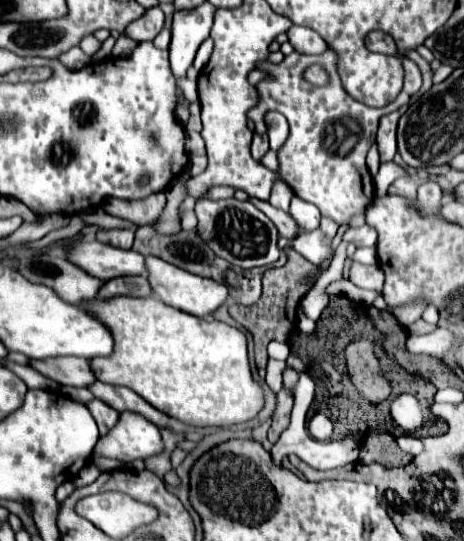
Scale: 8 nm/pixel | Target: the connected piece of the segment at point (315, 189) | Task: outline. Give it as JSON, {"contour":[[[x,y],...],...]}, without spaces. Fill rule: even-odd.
{"contour":[[[331,50],[319,56],[293,52],[285,56],[281,64],[259,62],[255,68],[265,72],[265,78],[257,84],[259,104],[249,110],[247,116],[253,120],[257,132],[265,130],[263,114],[269,110],[277,110],[287,118],[291,130],[287,142],[277,152],[279,176],[291,186],[295,196],[315,204],[323,216],[345,226],[353,214],[365,212],[367,206],[373,202],[373,180],[365,166],[365,156],[371,148],[369,138],[373,144],[381,116],[407,104],[409,98],[421,88],[421,72],[413,60],[405,58],[405,86],[399,98],[385,108],[369,108],[353,100],[343,90],[335,62],[337,56]],[[311,64],[321,64],[329,74],[329,82],[325,86],[313,86],[305,80],[303,72]]]}

